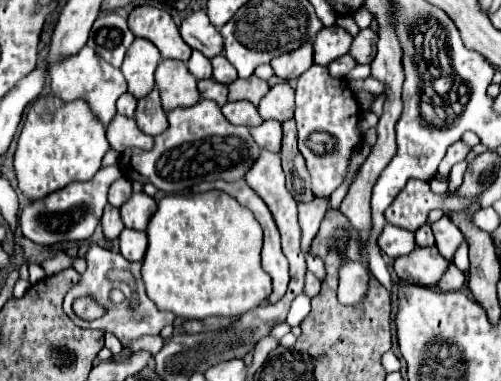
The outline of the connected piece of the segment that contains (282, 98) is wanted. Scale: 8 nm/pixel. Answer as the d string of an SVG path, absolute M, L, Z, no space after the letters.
M288 83L274 85L260 101L258 111L262 119L288 121L294 115L294 89Z

